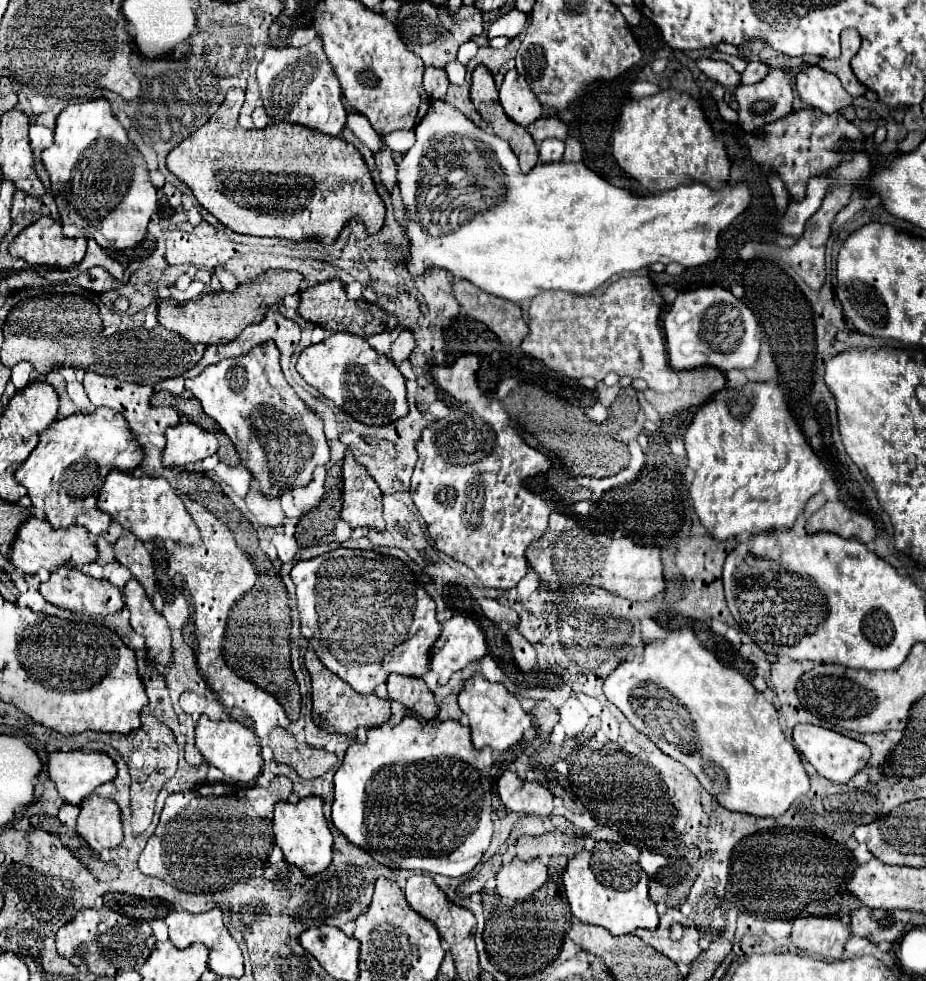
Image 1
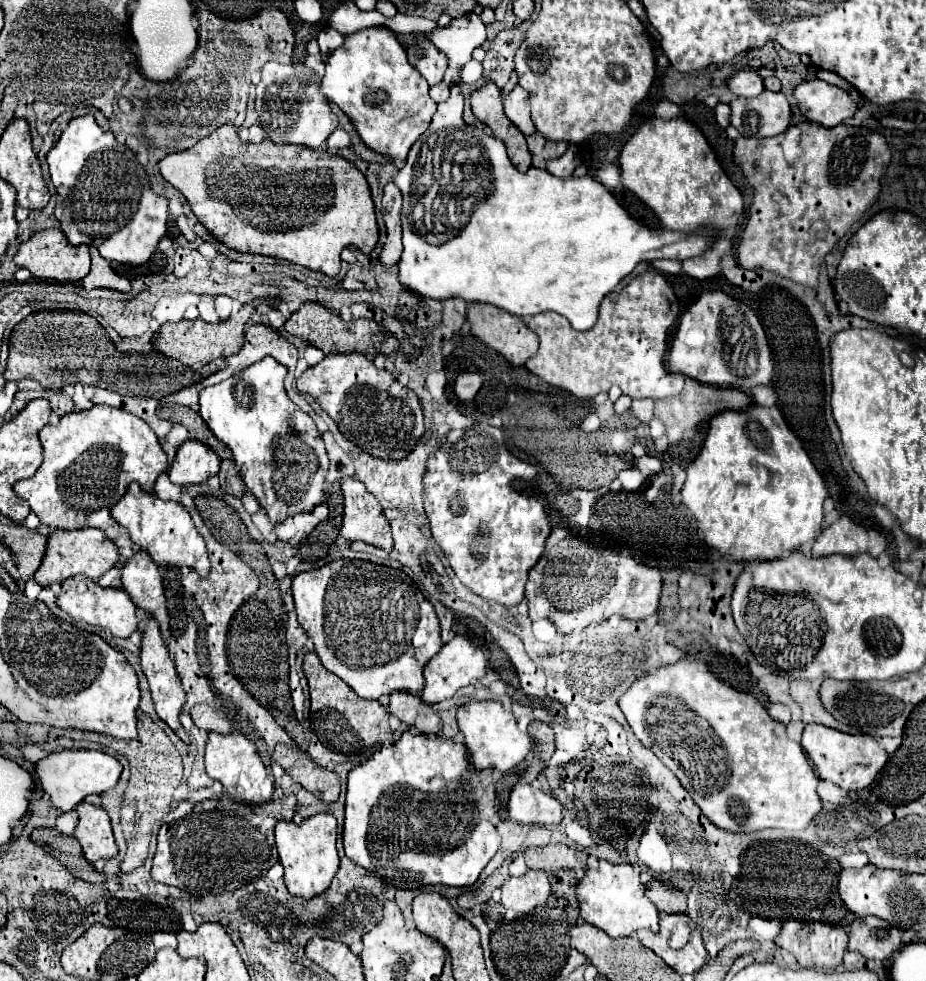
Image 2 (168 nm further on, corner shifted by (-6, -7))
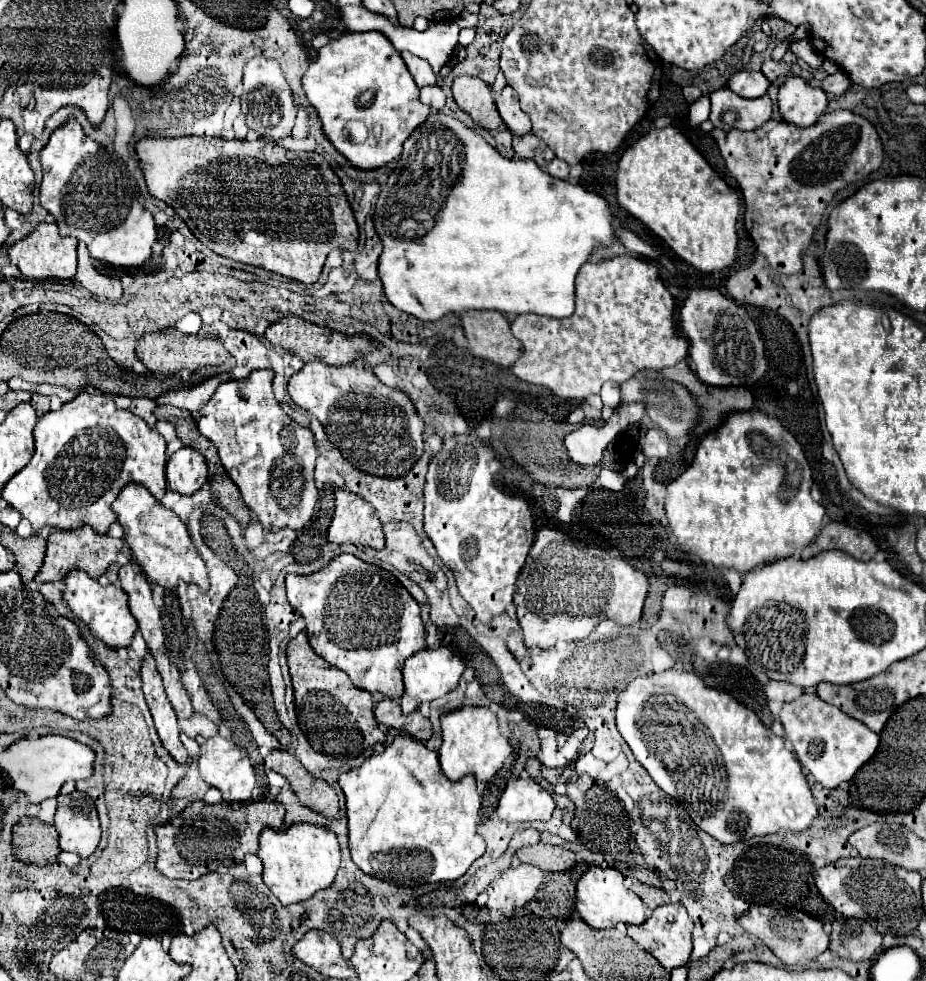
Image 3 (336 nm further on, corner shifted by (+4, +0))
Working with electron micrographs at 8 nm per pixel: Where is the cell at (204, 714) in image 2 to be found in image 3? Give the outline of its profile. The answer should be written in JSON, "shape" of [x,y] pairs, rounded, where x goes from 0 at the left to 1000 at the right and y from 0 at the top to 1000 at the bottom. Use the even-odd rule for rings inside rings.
{"shape":[[[208,726],[206,732],[195,734],[193,740],[195,740],[195,744],[202,750],[219,750],[219,752],[226,752],[226,750],[232,750],[234,748],[234,738],[230,738],[226,732],[221,732],[215,726]]]}

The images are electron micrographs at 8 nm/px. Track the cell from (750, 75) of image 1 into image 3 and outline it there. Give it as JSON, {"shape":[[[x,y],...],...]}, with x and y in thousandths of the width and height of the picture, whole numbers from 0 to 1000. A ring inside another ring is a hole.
{"shape":[[[826,61],[826,63],[824,63],[824,69],[822,69],[822,73],[826,75],[826,80],[828,80],[830,84],[839,82],[841,77],[852,75],[852,71],[854,71],[854,65],[850,65],[850,63],[846,63],[846,61],[841,61],[841,63]]]}

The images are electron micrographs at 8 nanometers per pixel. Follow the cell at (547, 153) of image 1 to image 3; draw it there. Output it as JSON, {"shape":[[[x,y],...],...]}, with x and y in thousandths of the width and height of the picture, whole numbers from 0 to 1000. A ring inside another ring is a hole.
{"shape":[[[597,161],[597,163],[591,167],[591,175],[593,175],[595,179],[599,179],[599,181],[612,183],[612,181],[614,181],[614,167],[610,167],[610,165],[604,163],[604,161]]]}

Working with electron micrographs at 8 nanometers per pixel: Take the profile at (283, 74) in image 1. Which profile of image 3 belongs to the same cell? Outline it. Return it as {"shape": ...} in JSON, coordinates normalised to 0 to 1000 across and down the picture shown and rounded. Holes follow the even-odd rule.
{"shape":[[[275,57],[267,63],[262,71],[262,96],[260,96],[260,108],[262,116],[267,120],[267,128],[275,133],[282,141],[288,143],[303,143],[314,139],[314,133],[319,128],[321,108],[316,104],[314,90],[306,77],[306,71],[299,61]]]}

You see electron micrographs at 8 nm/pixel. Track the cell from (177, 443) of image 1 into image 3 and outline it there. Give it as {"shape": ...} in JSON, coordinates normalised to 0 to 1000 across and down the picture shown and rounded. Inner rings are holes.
{"shape":[[[198,455],[183,467],[178,485],[185,499],[191,499],[195,504],[208,504],[224,489],[221,467],[213,459]]]}

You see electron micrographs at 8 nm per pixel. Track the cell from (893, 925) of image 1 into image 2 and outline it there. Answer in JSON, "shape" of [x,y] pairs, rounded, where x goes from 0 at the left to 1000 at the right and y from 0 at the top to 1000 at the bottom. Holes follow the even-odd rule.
{"shape":[[[928,935],[917,943],[917,969],[925,969],[934,978],[958,980],[973,965],[973,953],[975,949],[962,945],[958,939],[949,935]]]}

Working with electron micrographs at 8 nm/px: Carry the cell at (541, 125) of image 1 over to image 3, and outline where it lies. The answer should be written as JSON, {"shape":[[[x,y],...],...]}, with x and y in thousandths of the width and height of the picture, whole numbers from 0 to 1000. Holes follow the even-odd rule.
{"shape":[[[573,135],[567,139],[554,139],[554,153],[558,161],[573,161],[584,171],[589,171],[591,165],[599,159],[597,153],[589,145],[580,143],[580,139],[576,139]]]}

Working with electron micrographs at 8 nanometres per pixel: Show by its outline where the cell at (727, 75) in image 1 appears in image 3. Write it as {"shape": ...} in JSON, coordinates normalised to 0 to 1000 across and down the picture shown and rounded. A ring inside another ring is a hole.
{"shape":[[[800,71],[789,77],[787,90],[802,100],[820,100],[826,98],[830,90],[830,82],[817,71]]]}

